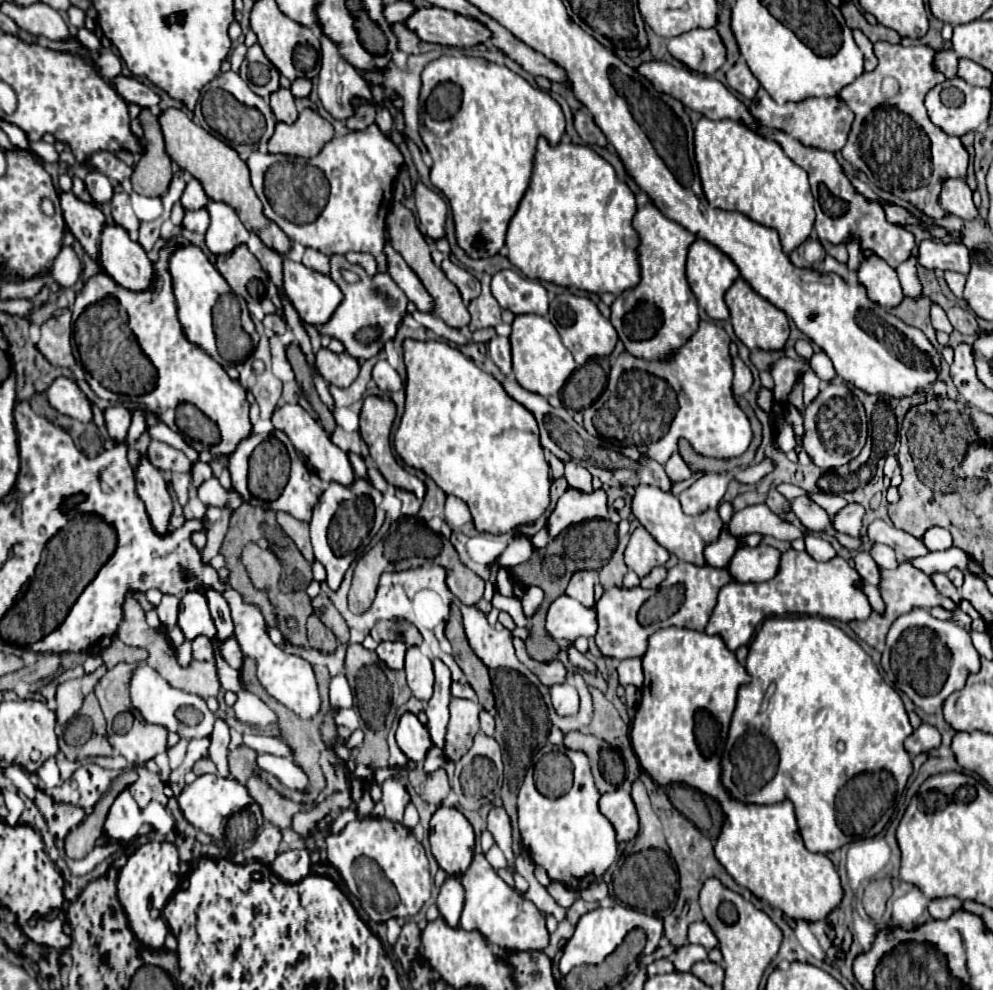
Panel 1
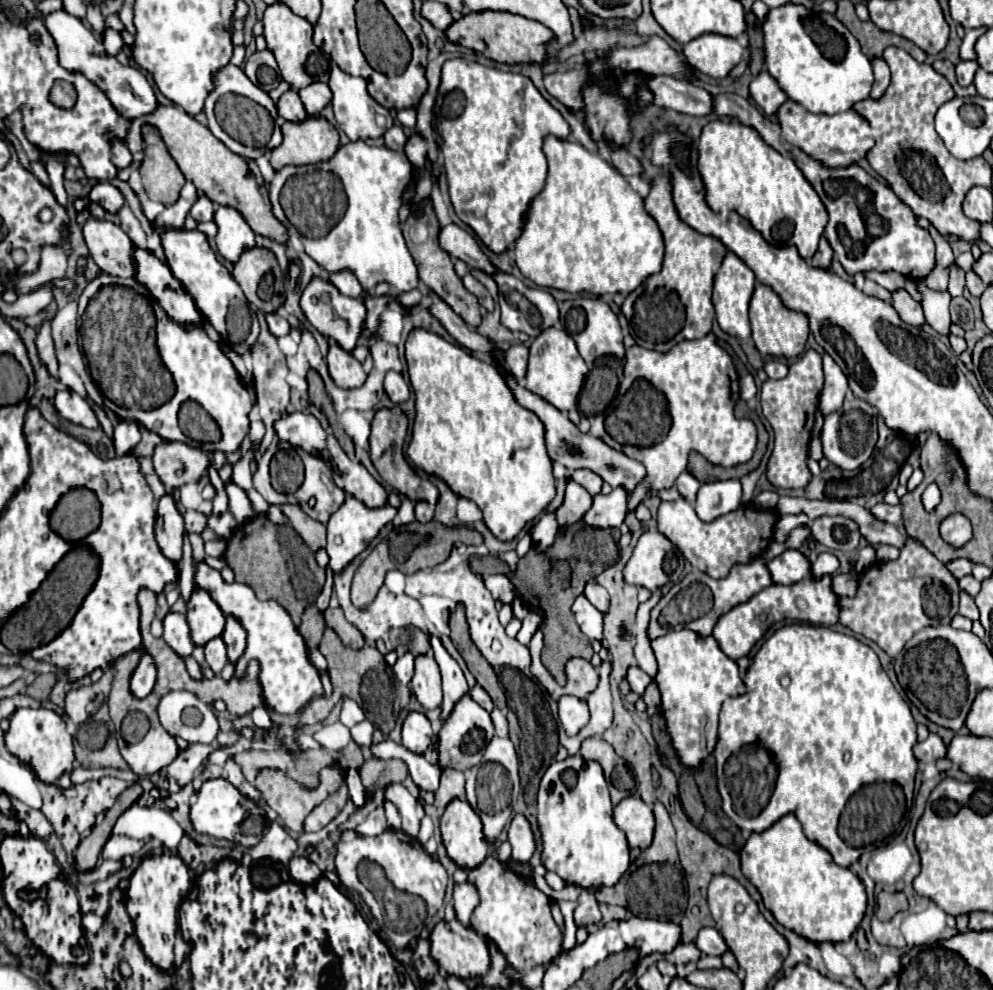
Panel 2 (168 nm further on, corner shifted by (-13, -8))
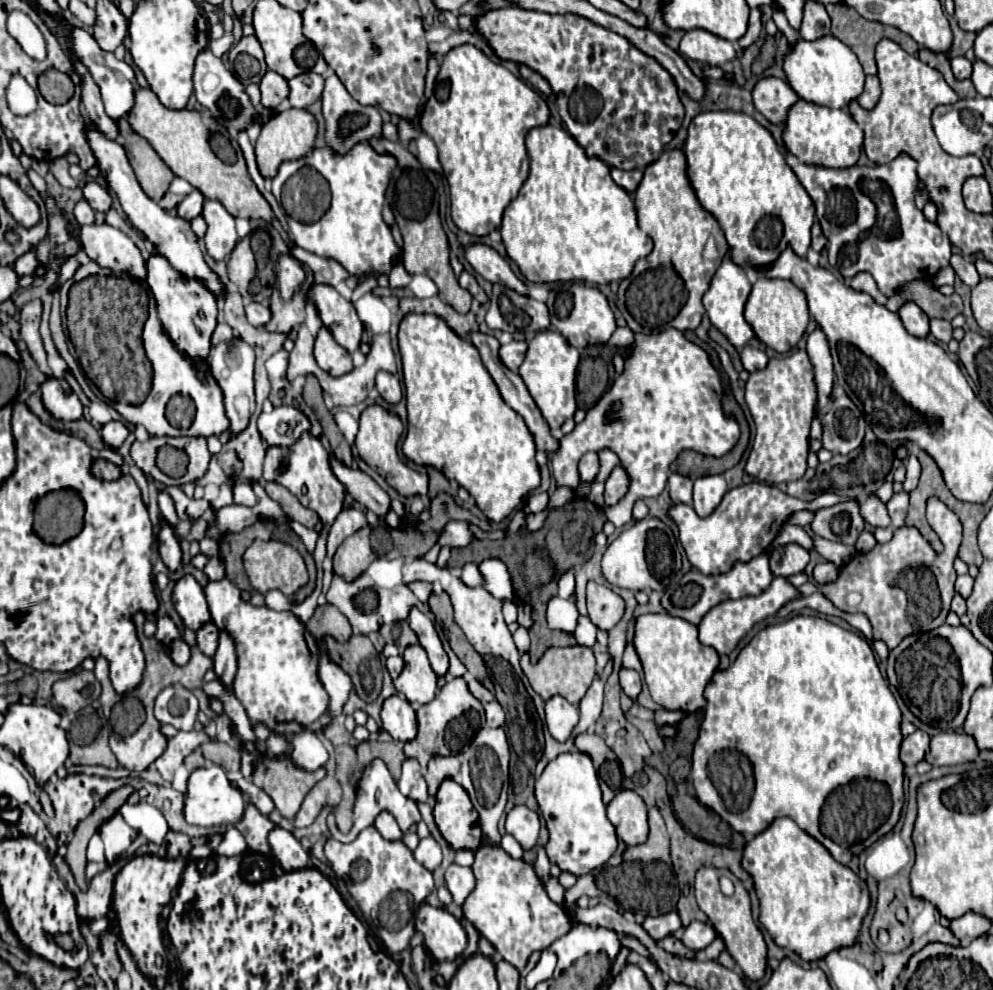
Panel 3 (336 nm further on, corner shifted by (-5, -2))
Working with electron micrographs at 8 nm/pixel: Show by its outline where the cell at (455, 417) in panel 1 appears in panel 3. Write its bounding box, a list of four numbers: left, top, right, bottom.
[398,315,540,523]

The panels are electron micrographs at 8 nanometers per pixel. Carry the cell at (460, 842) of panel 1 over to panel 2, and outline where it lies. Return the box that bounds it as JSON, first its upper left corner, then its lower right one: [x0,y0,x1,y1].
[442,799,488,869]

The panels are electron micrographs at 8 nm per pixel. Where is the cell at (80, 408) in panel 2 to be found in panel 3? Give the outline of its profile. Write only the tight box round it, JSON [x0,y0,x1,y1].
[42,377,82,421]

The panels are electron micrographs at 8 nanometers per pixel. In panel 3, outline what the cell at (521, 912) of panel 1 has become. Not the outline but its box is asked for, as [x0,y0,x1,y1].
[462,845,570,971]

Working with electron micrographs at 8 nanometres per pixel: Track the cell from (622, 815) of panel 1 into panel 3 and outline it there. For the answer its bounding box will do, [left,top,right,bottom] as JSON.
[608,791,646,845]

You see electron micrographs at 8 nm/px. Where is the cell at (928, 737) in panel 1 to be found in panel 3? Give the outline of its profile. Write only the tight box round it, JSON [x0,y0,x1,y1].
[900,729,930,765]

